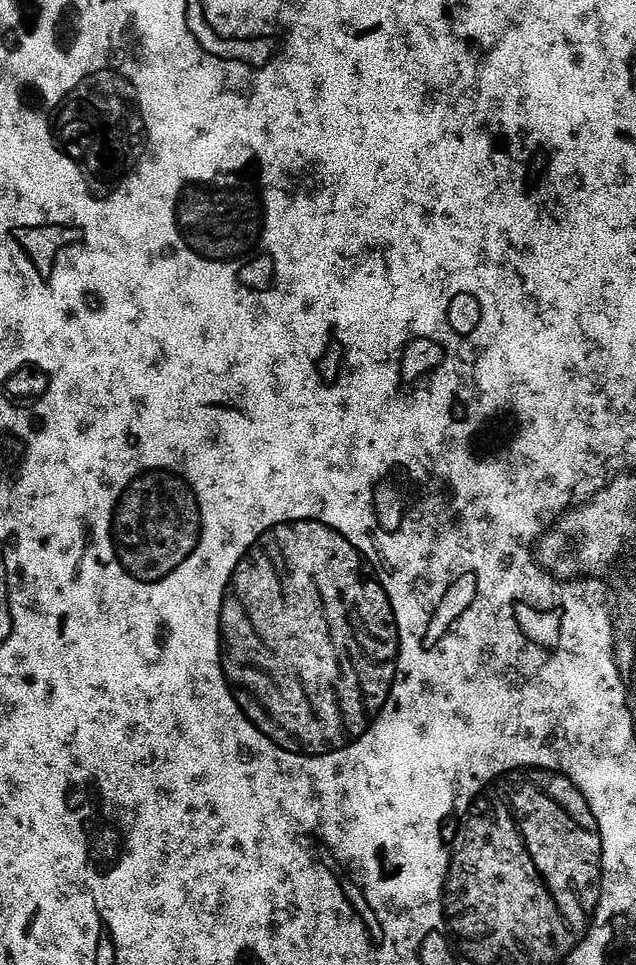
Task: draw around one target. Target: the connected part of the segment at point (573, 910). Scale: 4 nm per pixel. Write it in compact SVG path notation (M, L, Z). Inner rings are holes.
M548 764L514 766L514 770L504 773L502 783L503 799L515 819L516 827L520 829L520 837L524 840L528 857L532 859L533 869L538 873L552 900L559 906L560 915L570 925L571 931L576 934L587 932L600 905L600 893L604 892L600 869L604 852L600 816L596 816L596 811L592 810L592 800L588 800L588 792L584 792L584 788L580 788L580 784L576 784L576 780L572 780L572 776L564 772L564 768L552 768Z

